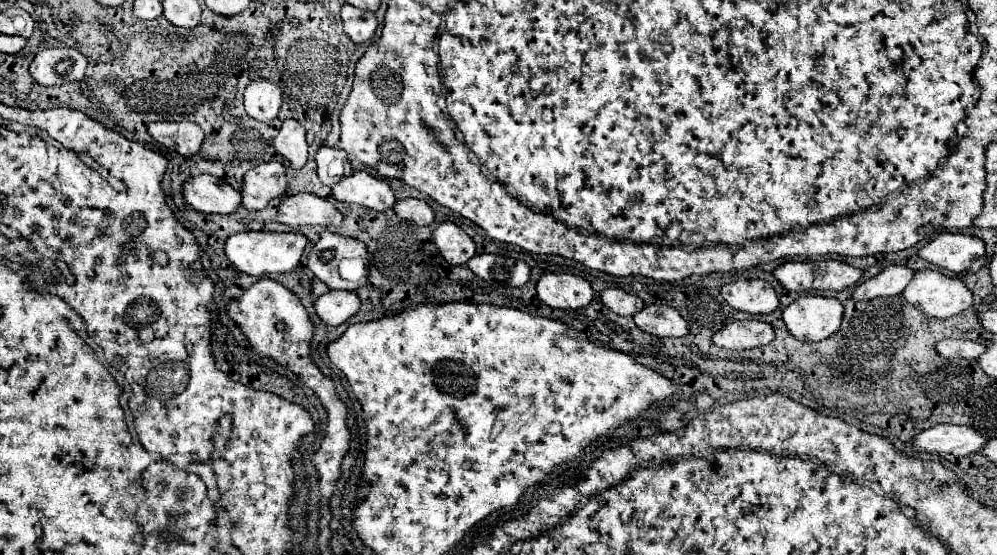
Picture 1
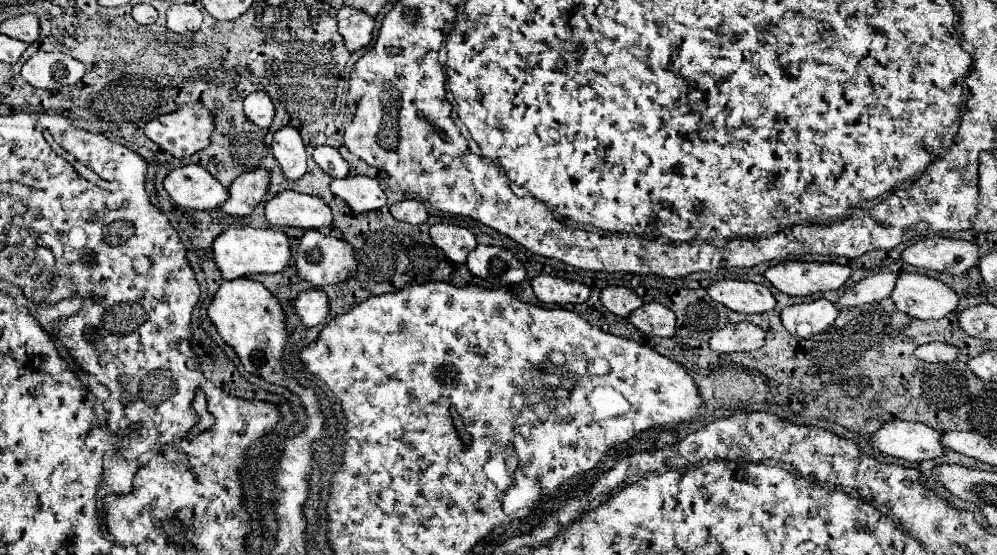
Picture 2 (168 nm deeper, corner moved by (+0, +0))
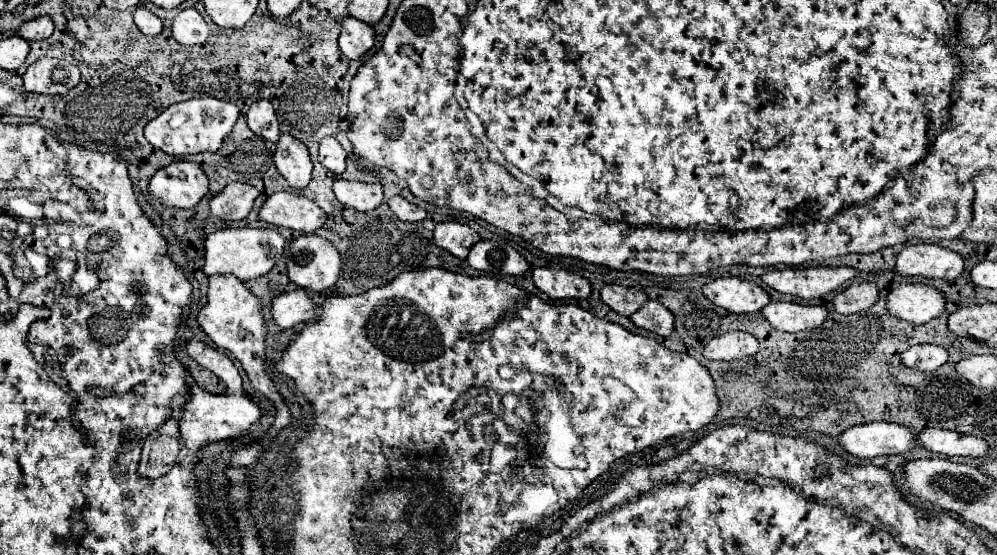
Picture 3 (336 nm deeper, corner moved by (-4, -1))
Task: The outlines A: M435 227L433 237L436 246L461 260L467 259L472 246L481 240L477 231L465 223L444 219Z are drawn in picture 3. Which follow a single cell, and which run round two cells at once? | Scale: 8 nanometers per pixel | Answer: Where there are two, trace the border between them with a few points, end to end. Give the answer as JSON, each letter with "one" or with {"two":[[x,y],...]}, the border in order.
{"A":"one"}

